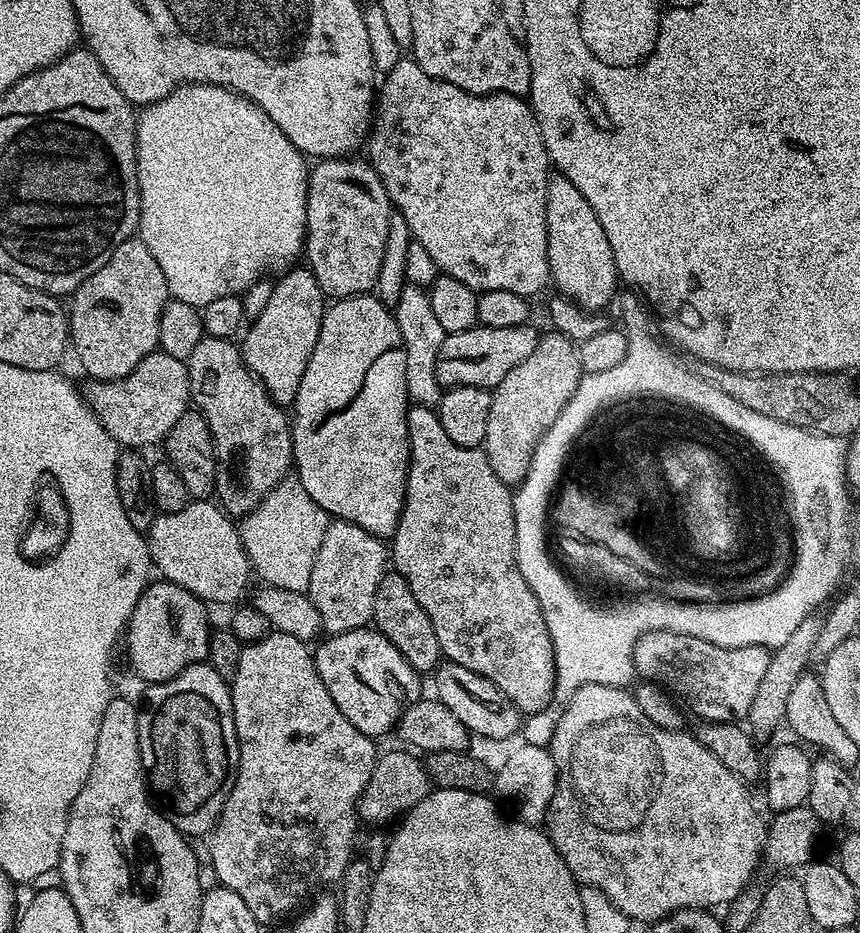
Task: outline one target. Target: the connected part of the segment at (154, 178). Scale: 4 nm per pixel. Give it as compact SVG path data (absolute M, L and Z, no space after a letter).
M181 84L168 95L165 100L158 101L157 104L147 105L139 113L136 122L136 169L138 170L138 190L140 191L140 226L138 229L138 239L146 246L146 250L150 250L150 254L154 254L158 266L162 266L162 274L166 274L166 286L168 287L168 295L173 300L181 300L187 304L193 304L195 308L203 309L205 304L216 301L218 298L226 298L227 296L240 296L248 291L252 284L261 279L271 268L280 268L284 270L293 263L292 260L298 257L304 250L304 233L307 232L306 226L306 202L308 201L308 173L309 169L304 168L306 157L295 146L294 142L290 142L286 138L286 134L282 134L282 130L278 130L278 126L274 126L274 122L270 118L270 114L266 114L263 110L245 96L241 96L239 92L232 91L231 88L223 88L221 84Z

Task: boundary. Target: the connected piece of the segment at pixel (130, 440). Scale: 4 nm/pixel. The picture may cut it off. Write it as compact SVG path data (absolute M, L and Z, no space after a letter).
M162 351L150 353L128 376L120 380L92 380L89 388L83 389L84 399L102 422L104 429L116 440L117 444L128 450L144 450L147 444L159 445L167 437L168 431L190 408L190 378L185 361L170 358Z

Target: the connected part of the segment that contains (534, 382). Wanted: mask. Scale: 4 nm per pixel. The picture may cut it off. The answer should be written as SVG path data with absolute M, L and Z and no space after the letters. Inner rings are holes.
M548 330L548 333L545 331L541 335L530 358L526 358L526 362L518 362L518 366L514 366L514 370L510 370L510 374L506 374L506 378L502 378L502 382L498 382L498 386L491 389L490 422L486 422L486 438L482 447L490 458L490 466L494 466L494 474L498 474L498 478L502 478L504 484L515 486L522 482L538 442L546 434L546 430L554 426L558 414L562 414L574 390L578 390L581 375L580 353L577 345L560 332Z

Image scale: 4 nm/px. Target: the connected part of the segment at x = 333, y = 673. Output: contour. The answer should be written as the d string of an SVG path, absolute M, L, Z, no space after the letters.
M371 627L352 629L324 639L314 648L316 669L326 690L330 690L330 698L334 698L334 706L338 706L362 734L381 738L391 728L393 731L399 725L401 714L421 699L421 673L414 671L396 647Z

